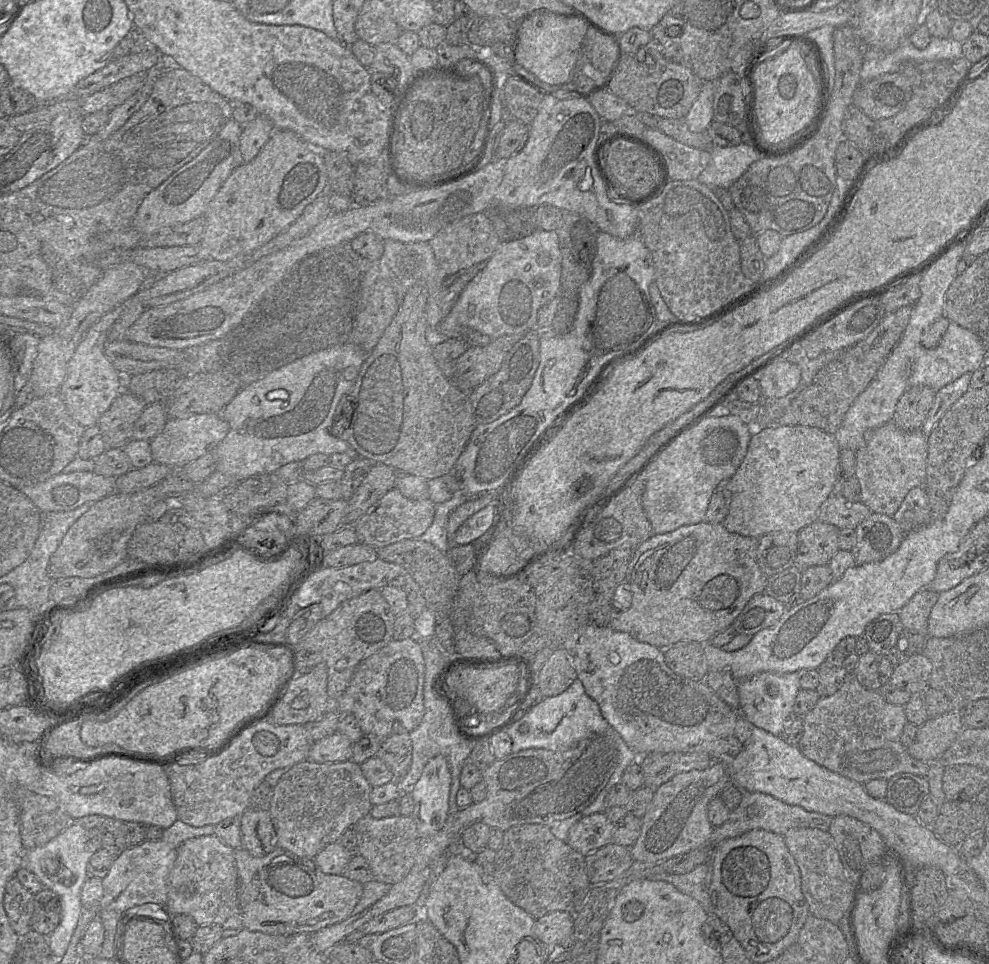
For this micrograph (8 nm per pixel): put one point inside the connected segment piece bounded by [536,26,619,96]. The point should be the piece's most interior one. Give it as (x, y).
(598, 54)

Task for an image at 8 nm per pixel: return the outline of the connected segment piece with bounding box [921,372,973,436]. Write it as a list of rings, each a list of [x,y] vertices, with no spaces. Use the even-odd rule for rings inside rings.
[[[967,372],[936,391],[935,399],[925,421],[921,426],[922,432],[929,436],[933,427],[941,419],[944,413],[970,389],[970,381],[973,372]]]

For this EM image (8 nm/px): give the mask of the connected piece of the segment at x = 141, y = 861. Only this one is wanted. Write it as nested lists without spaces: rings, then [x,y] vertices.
[[[145,840],[136,847],[126,848],[118,858],[115,858],[108,875],[102,880],[104,894],[100,909],[126,915],[131,908],[139,905],[154,909],[165,907],[169,876],[176,858],[177,848],[172,848],[163,840]]]

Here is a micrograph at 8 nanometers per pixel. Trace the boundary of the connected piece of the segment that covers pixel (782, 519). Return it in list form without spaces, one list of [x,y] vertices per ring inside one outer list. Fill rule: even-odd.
[[[784,425],[779,427],[767,427],[759,433],[752,435],[744,460],[734,475],[727,482],[728,514],[722,522],[724,527],[733,533],[744,536],[761,537],[770,532],[800,531],[804,527],[818,520],[819,509],[822,503],[832,494],[837,479],[837,467],[839,464],[840,447],[835,434],[830,434],[822,429],[804,425]]]

